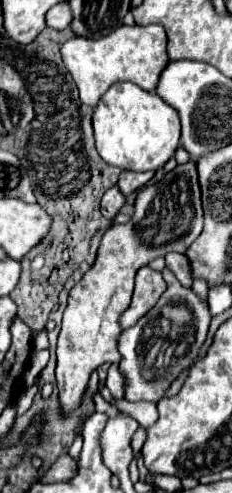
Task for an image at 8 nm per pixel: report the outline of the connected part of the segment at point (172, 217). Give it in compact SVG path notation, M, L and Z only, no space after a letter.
M195 162L167 172L159 184L139 190L135 214L127 224L113 224L99 246L95 264L71 288L69 304L63 312L63 324L57 340L57 386L65 412L79 406L89 376L105 362L119 362L117 340L121 336L119 316L127 310L133 294L133 278L141 266L167 252L185 254L203 230L201 192Z

